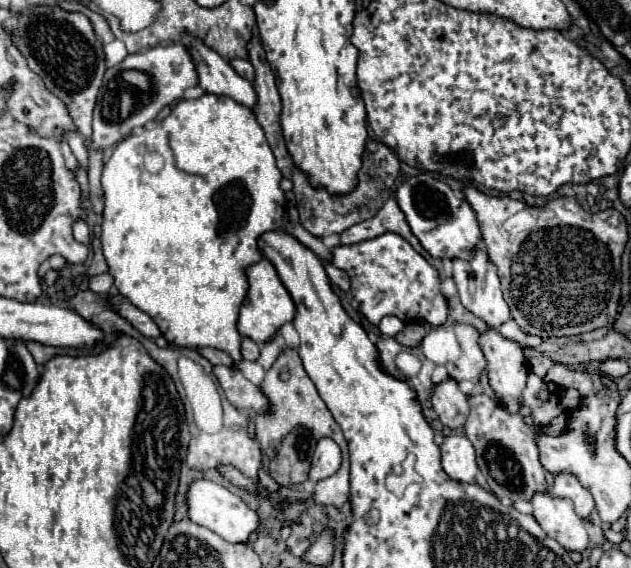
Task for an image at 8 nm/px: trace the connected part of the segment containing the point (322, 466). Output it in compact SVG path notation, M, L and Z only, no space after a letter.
M322 437L318 441L316 451L314 451L310 479L320 481L320 479L326 479L326 477L334 475L340 469L340 463L342 463L340 447L330 437Z

